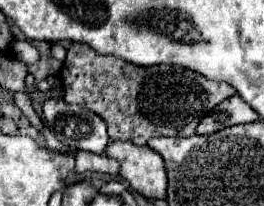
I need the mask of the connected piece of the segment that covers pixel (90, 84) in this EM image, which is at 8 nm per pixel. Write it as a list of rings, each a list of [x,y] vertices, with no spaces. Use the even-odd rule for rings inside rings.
[[[84,43],[70,45],[60,77],[66,103],[80,105],[104,119],[110,141],[132,139],[136,145],[148,145],[152,137],[160,135],[190,137],[204,115],[236,95],[228,83],[208,81],[190,69],[174,65],[134,67],[132,63],[116,61],[112,55],[100,55]]]

